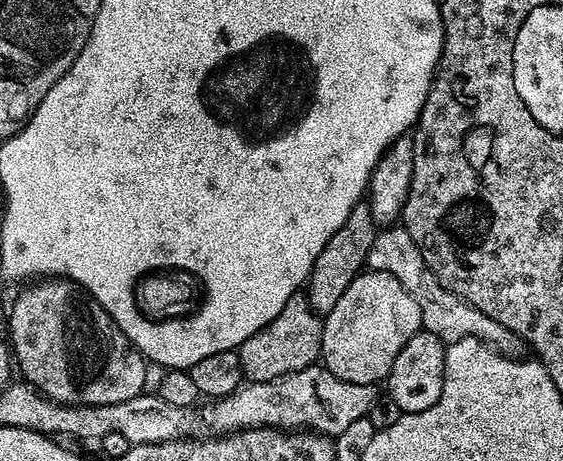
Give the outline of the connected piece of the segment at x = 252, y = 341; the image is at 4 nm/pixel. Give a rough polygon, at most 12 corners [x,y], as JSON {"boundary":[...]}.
{"boundary":[[293,295],[238,348],[251,383],[313,367],[323,316]]}

